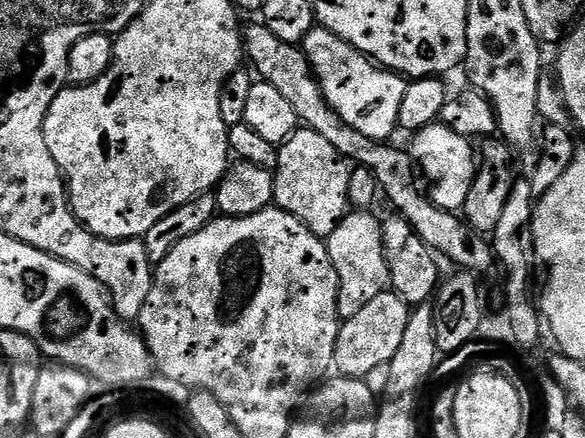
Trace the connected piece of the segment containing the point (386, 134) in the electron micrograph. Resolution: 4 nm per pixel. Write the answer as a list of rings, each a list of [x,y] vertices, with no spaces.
[[[313,27],[305,35],[302,48],[316,80],[320,82],[324,98],[342,120],[354,127],[354,131],[362,131],[362,135],[375,141],[388,141],[391,133],[397,132],[402,95],[406,95],[408,86],[408,81],[401,74],[381,67],[323,27]]]

